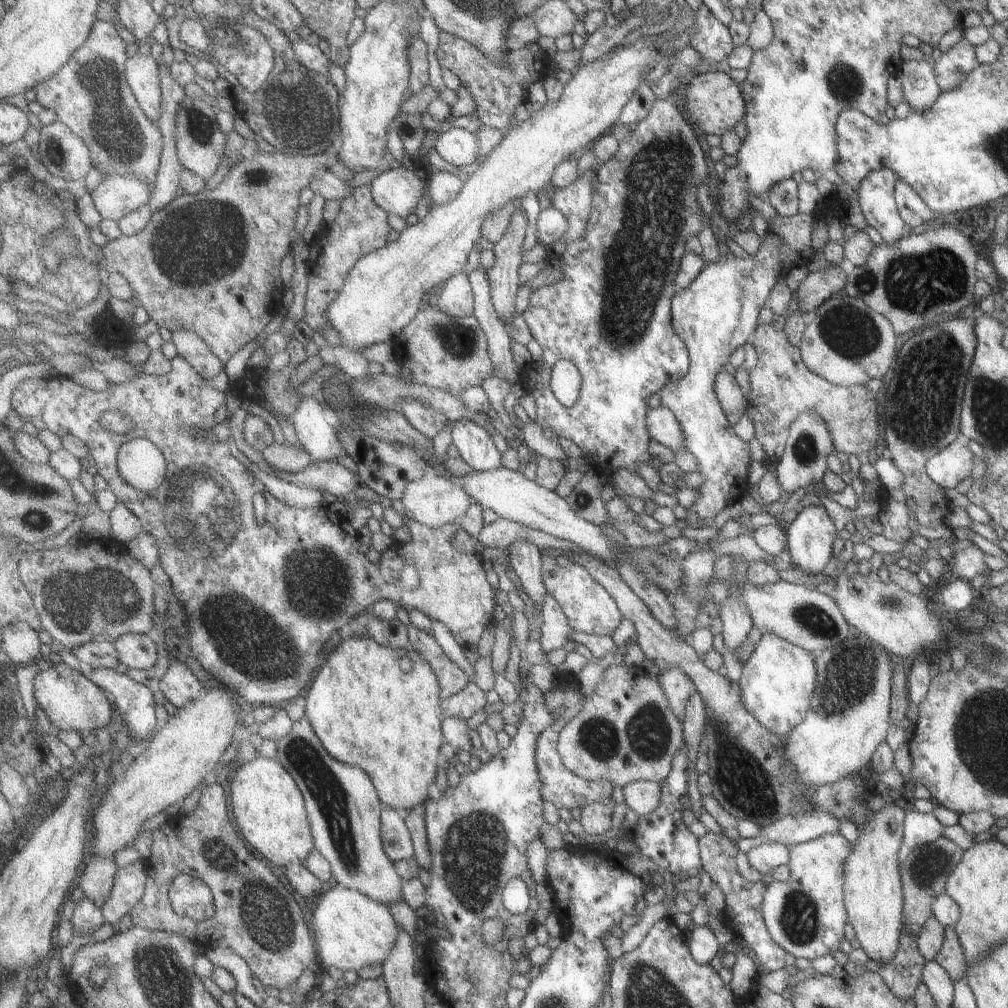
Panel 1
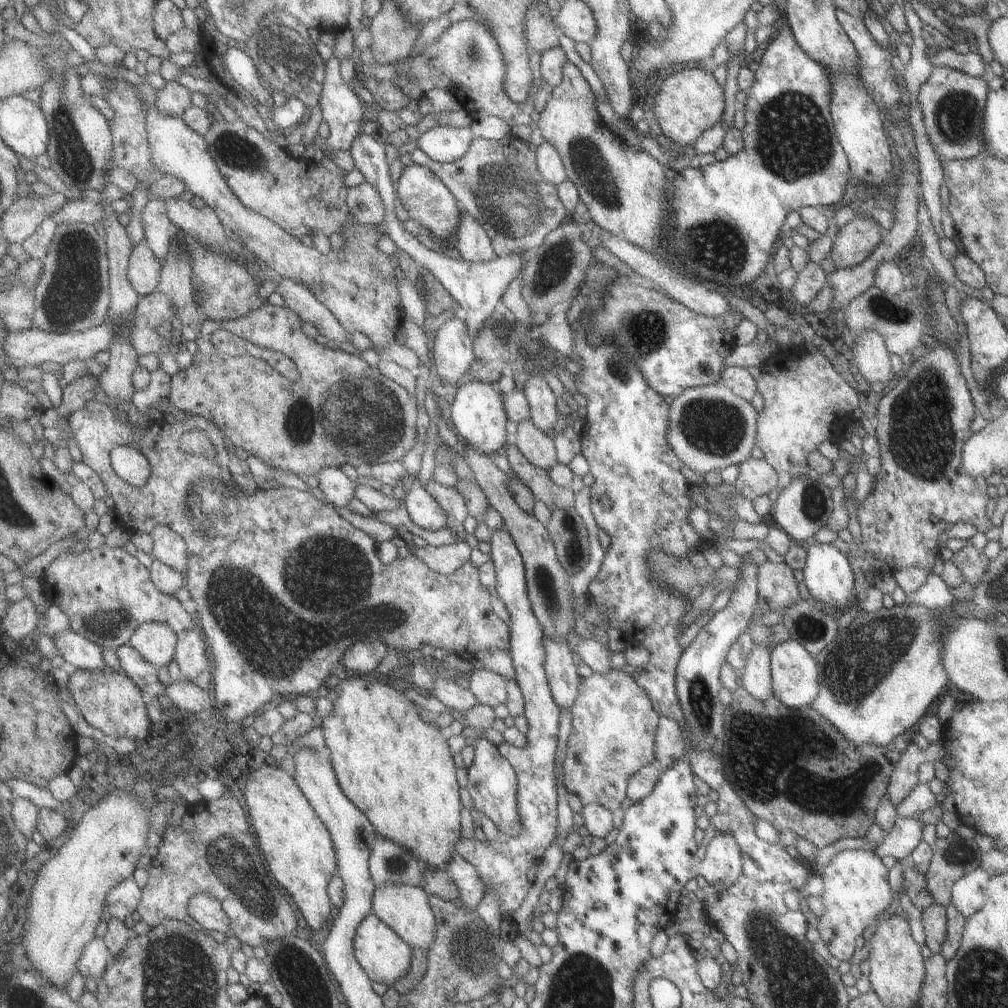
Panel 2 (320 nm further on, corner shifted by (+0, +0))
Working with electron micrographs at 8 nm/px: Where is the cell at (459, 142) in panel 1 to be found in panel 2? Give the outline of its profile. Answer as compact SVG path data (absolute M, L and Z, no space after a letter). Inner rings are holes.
M446 124L429 128L416 139L417 148L427 156L442 163L450 163L463 158L476 137L469 126L451 127Z

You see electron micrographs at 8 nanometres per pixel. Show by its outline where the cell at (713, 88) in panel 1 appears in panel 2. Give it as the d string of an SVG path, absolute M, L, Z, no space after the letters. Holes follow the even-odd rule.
M695 65L674 71L661 82L655 98L650 100L657 122L666 136L681 146L693 146L694 142L725 114L725 90L715 80L712 72Z

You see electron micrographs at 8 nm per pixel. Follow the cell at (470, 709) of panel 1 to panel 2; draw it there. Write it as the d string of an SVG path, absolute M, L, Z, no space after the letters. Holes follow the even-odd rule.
M475 669L472 671L468 688L475 694L482 705L492 707L506 704L508 701L508 678L489 669Z

